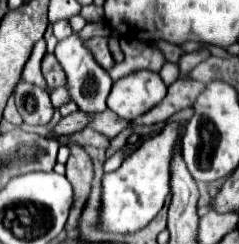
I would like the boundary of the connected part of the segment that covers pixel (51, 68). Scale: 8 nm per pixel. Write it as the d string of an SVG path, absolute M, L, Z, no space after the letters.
M46 54L44 56L44 60L42 60L42 74L44 74L46 84L50 88L56 88L56 86L64 86L66 84L64 68L60 66L60 62L56 60L54 54Z

